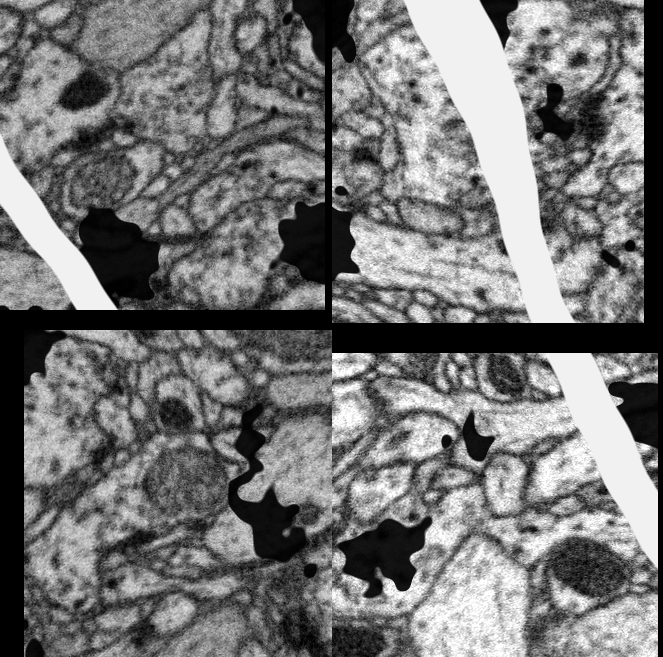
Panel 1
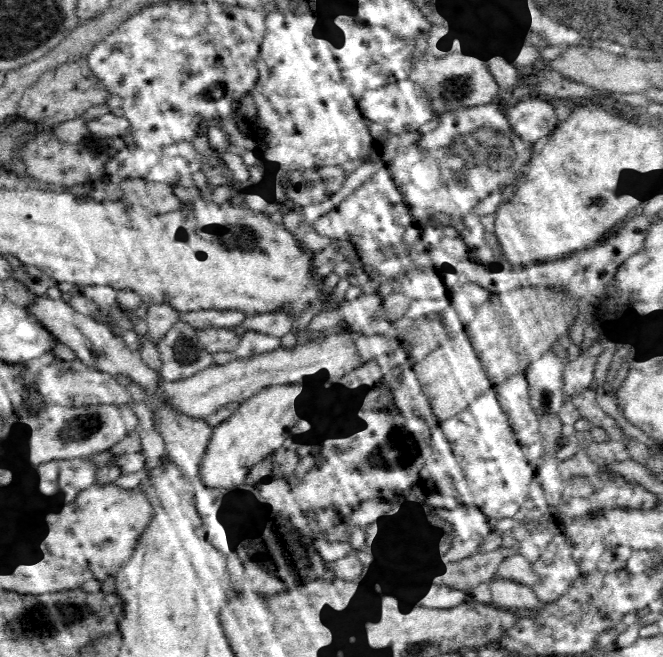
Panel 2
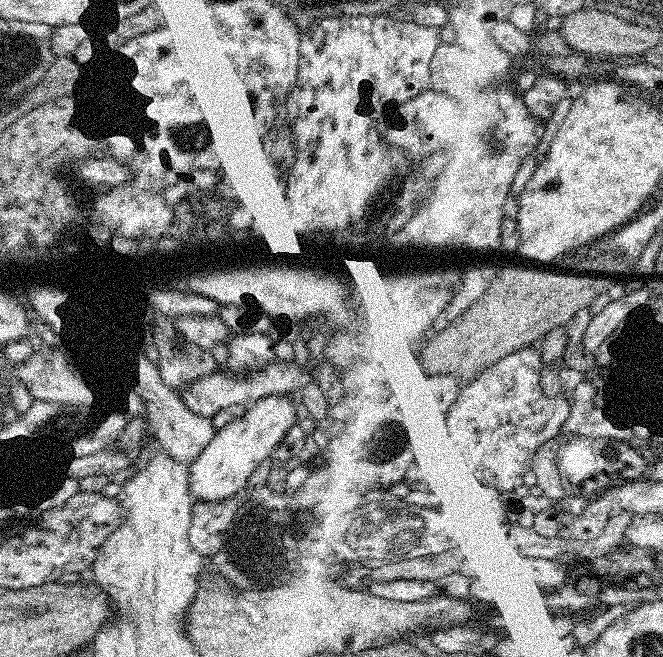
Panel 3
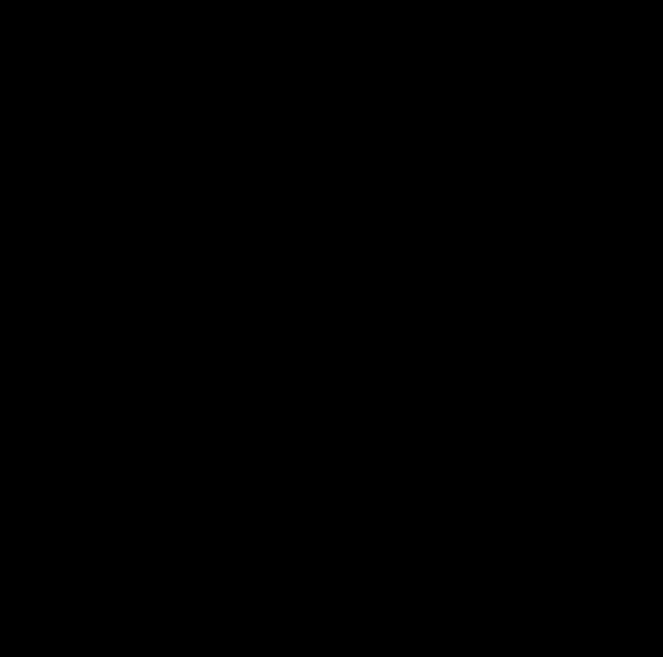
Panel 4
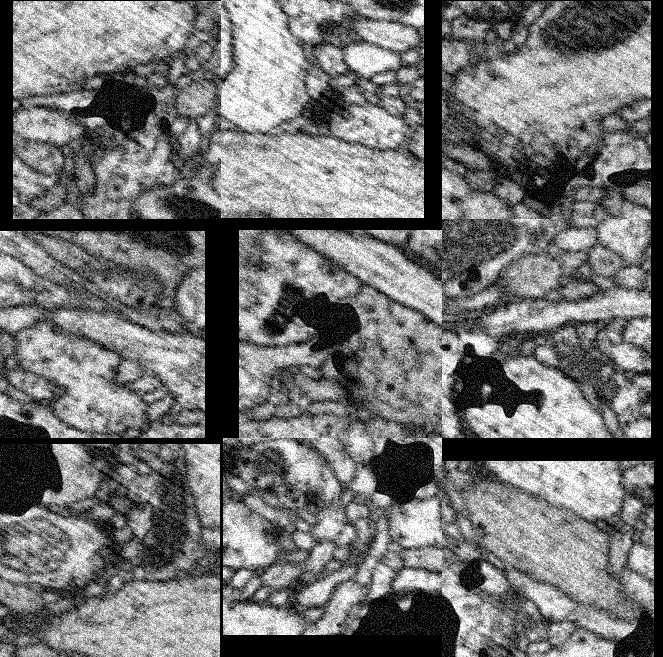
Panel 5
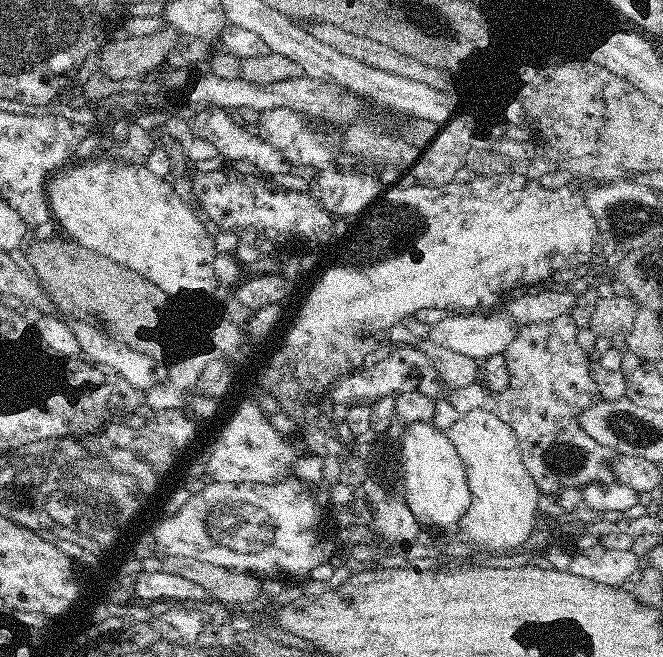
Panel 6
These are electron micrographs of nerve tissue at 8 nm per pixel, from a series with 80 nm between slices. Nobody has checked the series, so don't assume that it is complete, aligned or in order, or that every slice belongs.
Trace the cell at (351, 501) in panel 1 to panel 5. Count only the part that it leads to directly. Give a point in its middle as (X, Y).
(363, 59)

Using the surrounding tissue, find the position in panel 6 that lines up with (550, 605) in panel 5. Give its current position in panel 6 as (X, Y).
(136, 379)

